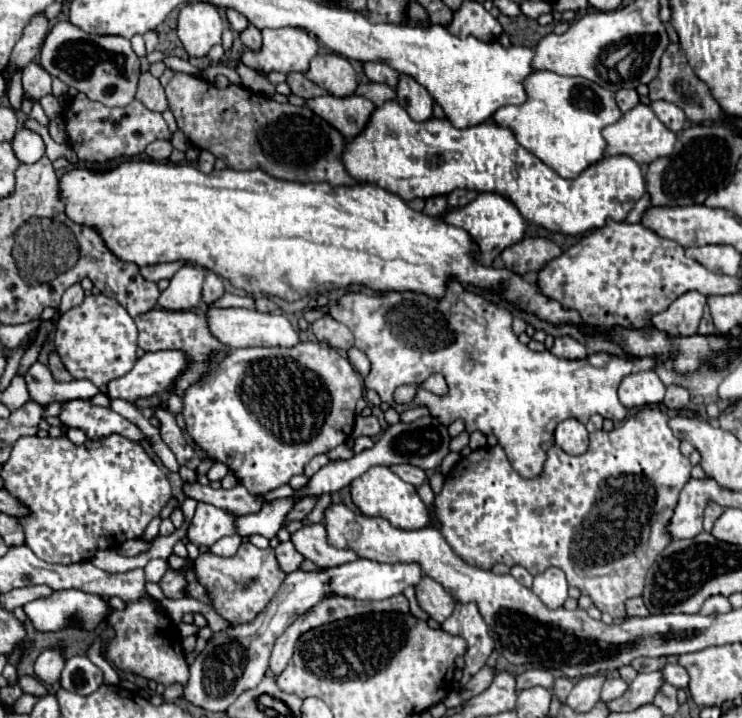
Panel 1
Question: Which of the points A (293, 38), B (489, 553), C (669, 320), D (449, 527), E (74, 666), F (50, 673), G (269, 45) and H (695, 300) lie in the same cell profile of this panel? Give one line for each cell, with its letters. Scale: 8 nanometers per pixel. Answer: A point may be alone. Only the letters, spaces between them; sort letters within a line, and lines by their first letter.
A G
B D
C H
E
F

